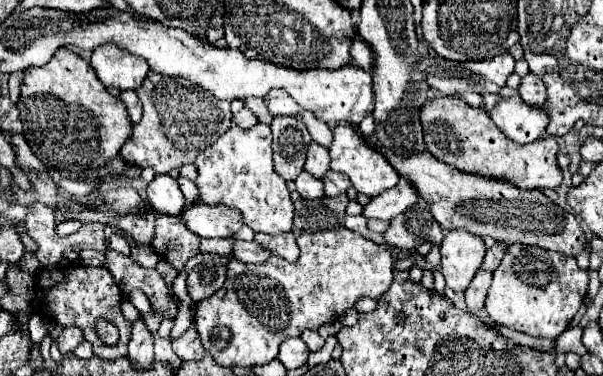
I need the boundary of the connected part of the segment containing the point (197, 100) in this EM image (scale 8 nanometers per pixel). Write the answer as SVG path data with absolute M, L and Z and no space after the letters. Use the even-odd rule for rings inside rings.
M150 70L136 90L144 106L144 118L134 126L132 138L122 146L120 156L130 166L154 168L156 174L168 174L174 168L192 164L194 158L214 144L230 128L230 102L214 98L208 90L186 82L186 78L170 78Z

